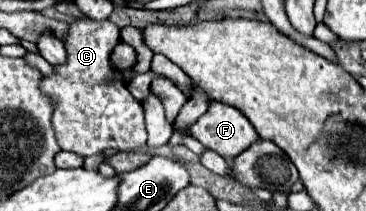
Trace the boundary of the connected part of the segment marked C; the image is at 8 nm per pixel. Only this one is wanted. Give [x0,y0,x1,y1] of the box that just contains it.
[40,16,148,158]

